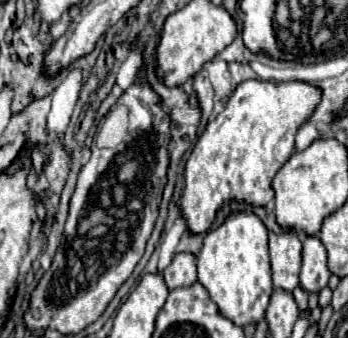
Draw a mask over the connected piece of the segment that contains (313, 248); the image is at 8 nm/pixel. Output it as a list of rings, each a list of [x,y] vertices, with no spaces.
[[[301,236],[303,240],[303,266],[301,266],[301,286],[307,292],[319,292],[329,282],[327,252],[319,236]]]

